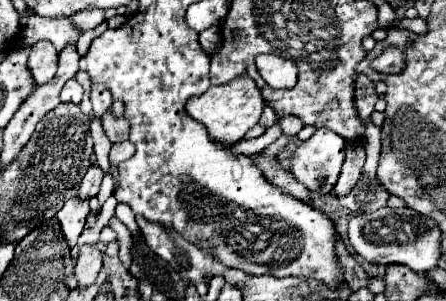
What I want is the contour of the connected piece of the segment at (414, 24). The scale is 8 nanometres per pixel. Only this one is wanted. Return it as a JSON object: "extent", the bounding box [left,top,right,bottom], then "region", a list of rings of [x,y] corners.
{"extent":[396,17,428,34],"region":[[[421,17],[414,19],[402,18],[398,21],[396,28],[408,29],[416,34],[425,34],[428,31],[426,20]]]}

